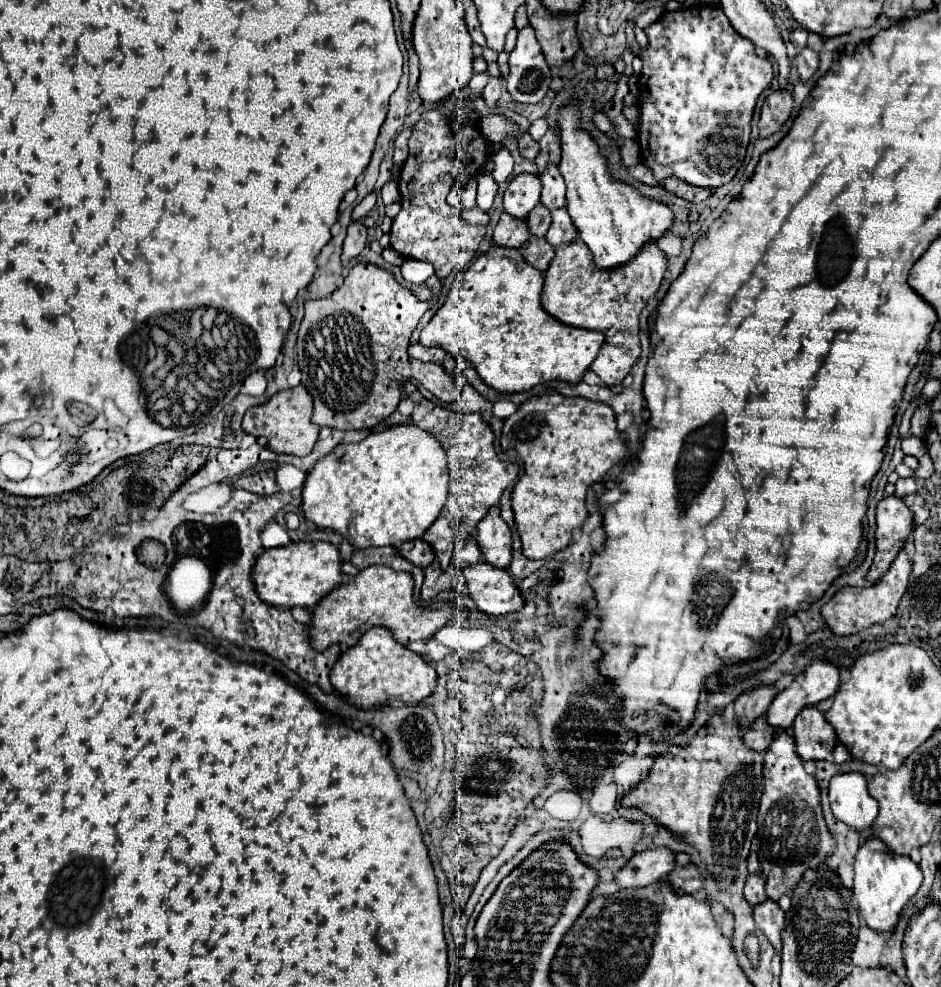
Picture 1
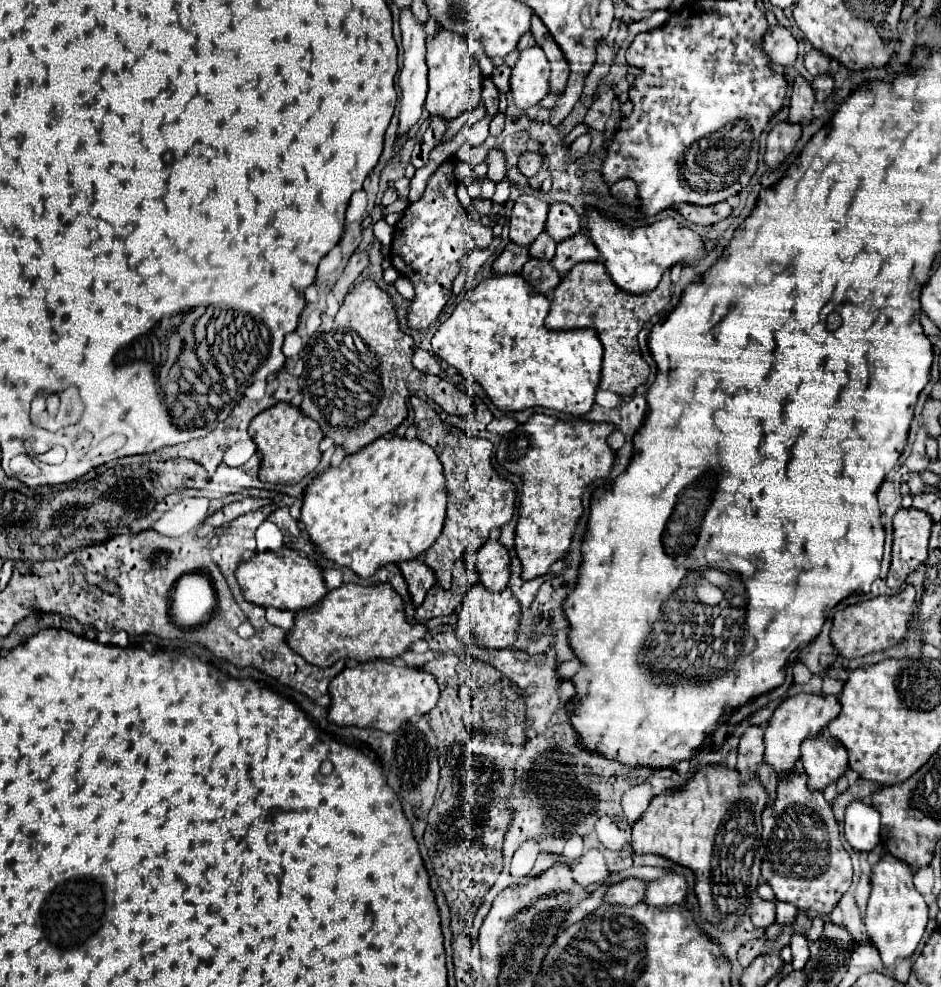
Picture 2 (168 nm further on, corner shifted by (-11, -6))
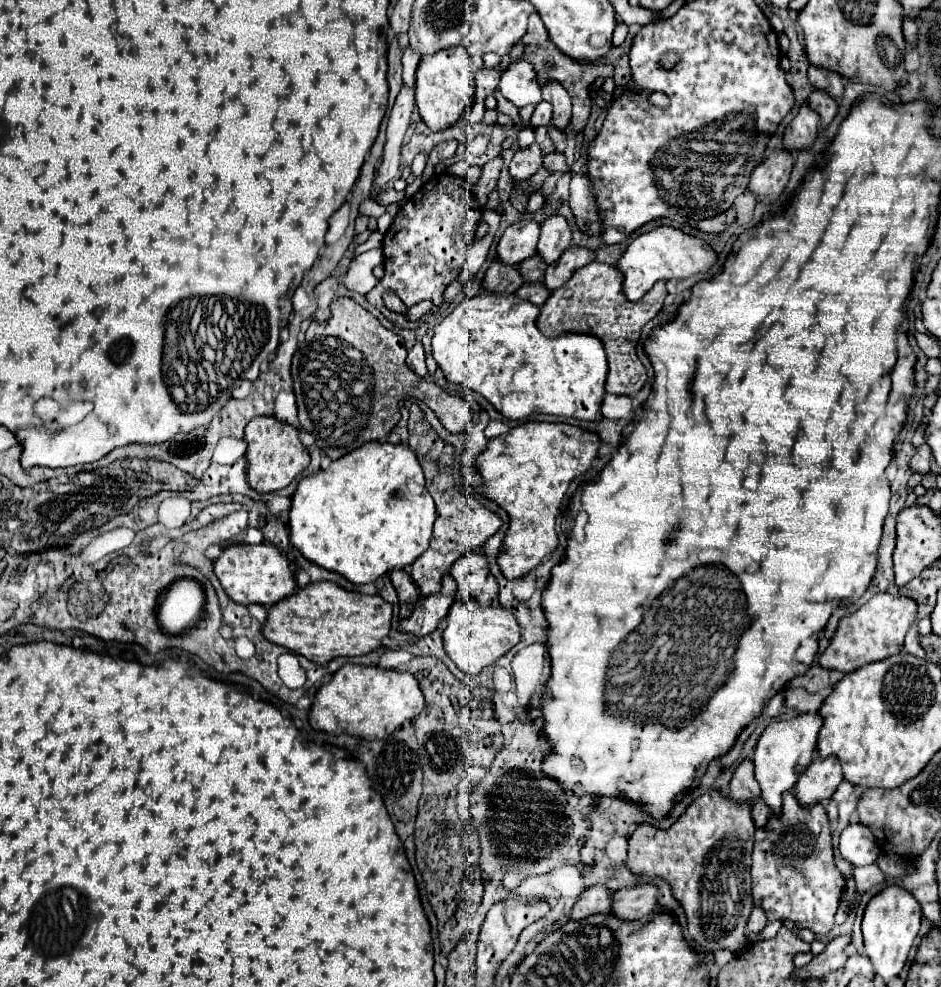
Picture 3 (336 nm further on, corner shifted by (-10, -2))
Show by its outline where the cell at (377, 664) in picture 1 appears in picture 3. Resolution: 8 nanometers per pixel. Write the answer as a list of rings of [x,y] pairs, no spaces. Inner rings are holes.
[[[345,664],[333,678],[321,686],[309,710],[309,724],[329,734],[347,732],[351,736],[385,738],[393,734],[405,720],[413,720],[425,708],[425,698],[415,676],[409,672],[387,670],[379,666]]]

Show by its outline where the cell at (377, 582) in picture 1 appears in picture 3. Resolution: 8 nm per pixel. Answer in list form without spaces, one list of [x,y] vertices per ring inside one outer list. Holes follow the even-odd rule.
[[[311,582],[309,586],[301,588],[293,596],[287,596],[285,600],[281,600],[281,604],[275,604],[269,610],[269,618],[263,626],[263,634],[269,642],[285,646],[291,652],[301,654],[319,666],[325,666],[337,656],[365,656],[381,648],[383,640],[391,632],[391,616],[393,616],[393,606],[385,602],[379,594],[369,596],[361,592],[351,592],[337,586],[335,582]]]

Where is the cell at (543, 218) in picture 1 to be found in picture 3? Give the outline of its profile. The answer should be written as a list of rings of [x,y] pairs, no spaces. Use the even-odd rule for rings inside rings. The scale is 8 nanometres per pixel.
[[[539,254],[527,258],[527,260],[523,260],[519,264],[519,272],[523,274],[525,282],[539,282],[539,280],[543,280],[545,268],[547,268],[547,264],[545,264],[545,260]]]

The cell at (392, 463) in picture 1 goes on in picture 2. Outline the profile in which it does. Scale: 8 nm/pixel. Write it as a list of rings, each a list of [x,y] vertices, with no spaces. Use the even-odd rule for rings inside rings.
[[[378,438],[366,448],[350,454],[340,466],[318,474],[304,490],[300,522],[316,550],[338,566],[354,570],[362,578],[370,578],[384,564],[400,564],[404,560],[422,558],[436,542],[446,518],[446,484],[442,464],[436,452],[416,440]]]

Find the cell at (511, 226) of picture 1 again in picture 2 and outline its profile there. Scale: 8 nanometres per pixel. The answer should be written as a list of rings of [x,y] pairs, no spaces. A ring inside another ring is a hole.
[[[508,244],[506,250],[494,260],[492,268],[496,274],[504,276],[504,274],[520,274],[522,266],[530,260],[528,248],[516,246],[516,244]]]

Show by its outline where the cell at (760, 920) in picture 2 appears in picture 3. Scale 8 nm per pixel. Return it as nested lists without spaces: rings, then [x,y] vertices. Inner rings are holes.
[[[755,906],[753,912],[751,912],[751,916],[749,916],[747,930],[751,930],[751,932],[761,932],[761,930],[765,928],[765,924],[767,924],[767,914],[765,914],[765,910],[763,910],[761,906]]]

